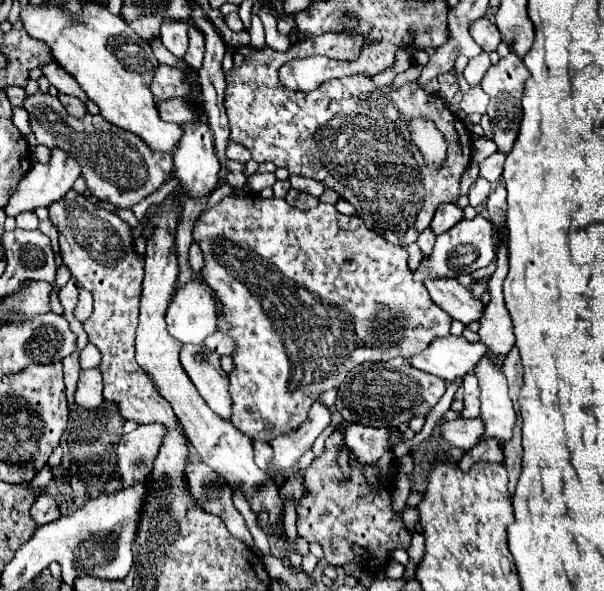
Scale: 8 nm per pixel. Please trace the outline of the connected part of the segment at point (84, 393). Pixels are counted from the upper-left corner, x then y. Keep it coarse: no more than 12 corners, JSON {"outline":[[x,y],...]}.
{"outline":[[83,369],[75,405],[95,409],[103,399],[99,369]]}

